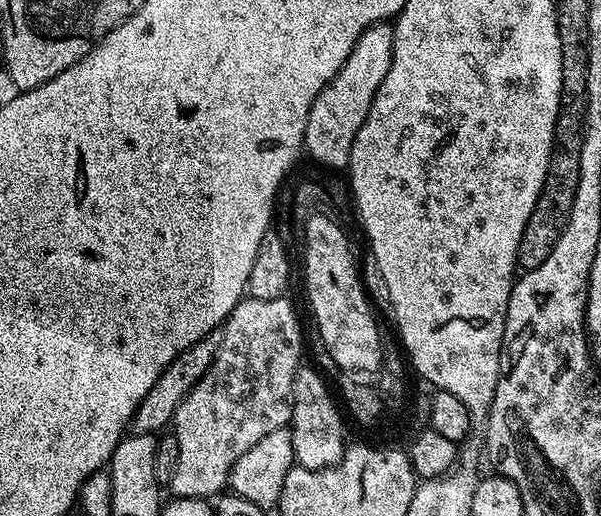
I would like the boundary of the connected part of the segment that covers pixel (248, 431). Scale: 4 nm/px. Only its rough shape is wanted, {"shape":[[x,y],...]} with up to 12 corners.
{"shape":[[286,295],[247,296],[176,407],[174,497],[217,498],[289,426],[303,361]]}

